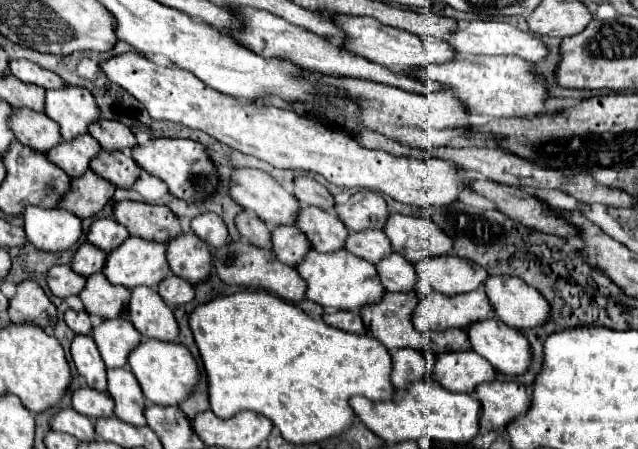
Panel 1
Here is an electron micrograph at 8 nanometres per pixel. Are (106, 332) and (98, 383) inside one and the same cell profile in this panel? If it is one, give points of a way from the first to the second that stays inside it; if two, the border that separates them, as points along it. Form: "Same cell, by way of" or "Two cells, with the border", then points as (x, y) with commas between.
Two cells, with the border (91, 335), (93, 341), (96, 343), (97, 349), (100, 351), (100, 356), (102, 356), (102, 360), (104, 360), (104, 364), (106, 364), (107, 369)

